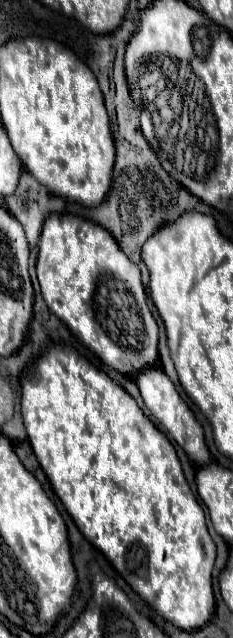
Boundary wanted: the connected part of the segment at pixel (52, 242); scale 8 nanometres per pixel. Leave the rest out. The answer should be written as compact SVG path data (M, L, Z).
M50 214L44 222L38 242L36 274L42 288L42 296L48 308L80 338L106 366L122 374L138 374L142 368L152 366L158 358L158 326L146 304L146 292L140 282L140 272L134 262L118 248L116 240L102 226L72 216Z

